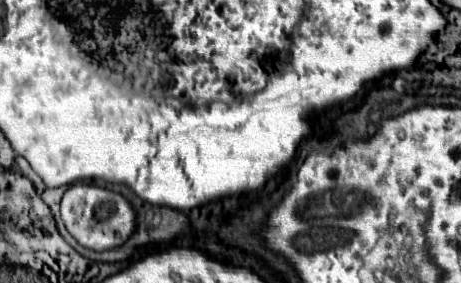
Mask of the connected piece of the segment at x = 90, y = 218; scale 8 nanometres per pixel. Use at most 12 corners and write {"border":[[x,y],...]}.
{"border":[[75,184],[61,220],[83,248],[105,252],[137,228],[131,202]]}

